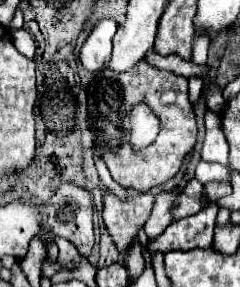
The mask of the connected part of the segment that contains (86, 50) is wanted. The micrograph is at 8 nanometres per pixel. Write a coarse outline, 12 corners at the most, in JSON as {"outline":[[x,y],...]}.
{"outline":[[95,24],[79,54],[85,70],[107,64],[117,24]]}

